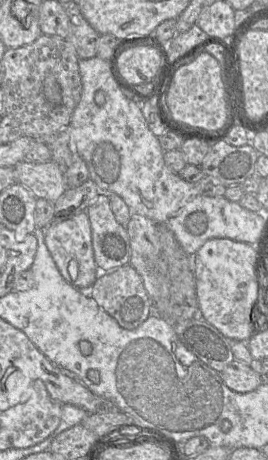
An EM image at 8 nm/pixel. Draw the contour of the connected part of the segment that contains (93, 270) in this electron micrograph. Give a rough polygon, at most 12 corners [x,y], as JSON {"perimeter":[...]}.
{"perimeter":[[86,211],[44,241],[64,280],[89,291],[101,271]]}

